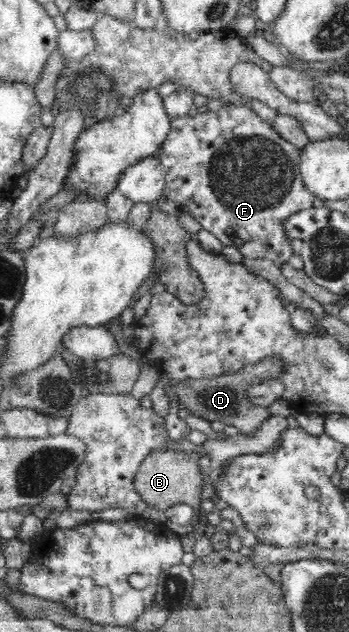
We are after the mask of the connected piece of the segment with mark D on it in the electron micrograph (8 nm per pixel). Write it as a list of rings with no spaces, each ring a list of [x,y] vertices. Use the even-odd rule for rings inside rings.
[[[276,356],[261,360],[257,364],[251,364],[242,371],[231,375],[219,376],[219,378],[207,378],[206,380],[189,380],[186,384],[179,384],[171,388],[179,397],[178,402],[182,404],[195,417],[207,421],[221,421],[225,425],[236,427],[241,435],[255,437],[264,428],[265,419],[272,416],[269,409],[255,406],[246,398],[246,390],[250,384],[260,381],[265,377],[276,377],[283,372],[283,364]]]

